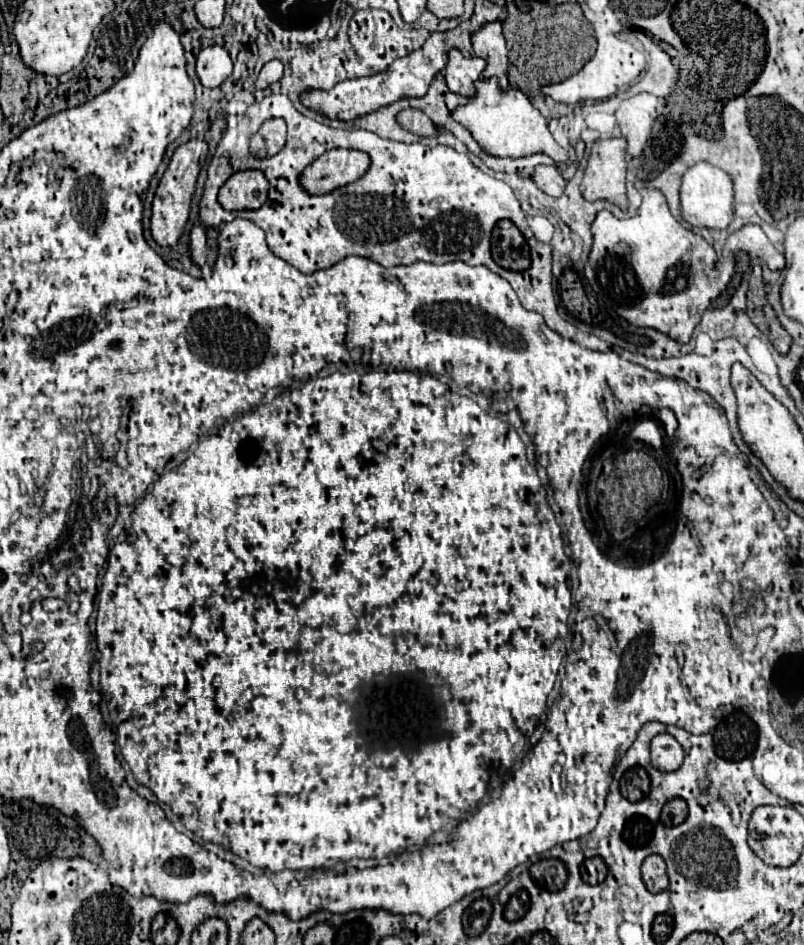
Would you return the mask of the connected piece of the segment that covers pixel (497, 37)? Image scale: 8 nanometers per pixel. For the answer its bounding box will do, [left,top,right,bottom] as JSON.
[471,20,509,88]

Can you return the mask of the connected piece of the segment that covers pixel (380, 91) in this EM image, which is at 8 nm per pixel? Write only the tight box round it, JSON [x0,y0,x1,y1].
[301,34,447,120]

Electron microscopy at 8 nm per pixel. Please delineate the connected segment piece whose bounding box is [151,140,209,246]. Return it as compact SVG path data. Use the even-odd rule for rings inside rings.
M189 140L185 144L181 144L161 182L159 182L159 188L155 192L155 198L153 198L153 214L151 214L151 234L153 234L153 240L159 244L159 246L173 246L177 244L177 240L181 238L185 226L187 226L187 220L189 220L189 212L191 212L191 198L195 194L195 184L197 184L197 176L201 172L201 160L205 160L207 156L207 142L203 140Z

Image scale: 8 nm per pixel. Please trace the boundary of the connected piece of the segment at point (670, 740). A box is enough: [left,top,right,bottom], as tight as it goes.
[651,734,683,772]

